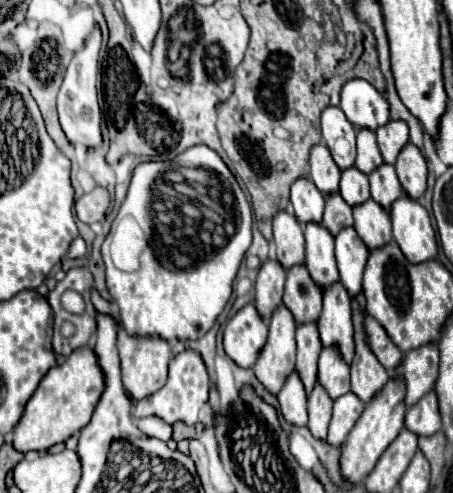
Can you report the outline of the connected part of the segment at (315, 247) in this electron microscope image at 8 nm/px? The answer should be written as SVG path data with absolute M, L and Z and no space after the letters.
M319 224L305 226L305 266L321 290L339 280L333 236Z

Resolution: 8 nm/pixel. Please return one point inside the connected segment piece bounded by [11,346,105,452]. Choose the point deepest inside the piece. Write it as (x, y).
(67, 397)

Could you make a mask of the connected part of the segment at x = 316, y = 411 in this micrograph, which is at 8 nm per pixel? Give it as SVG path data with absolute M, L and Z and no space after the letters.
M317 384L315 390L309 394L309 424L307 428L317 440L327 440L327 428L331 422L331 408L333 400L327 392Z

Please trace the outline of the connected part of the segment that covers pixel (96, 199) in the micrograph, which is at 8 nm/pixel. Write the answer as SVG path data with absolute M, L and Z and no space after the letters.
M97 186L95 190L91 190L89 194L81 196L75 202L75 212L77 218L85 224L93 224L93 222L101 222L105 218L105 212L109 208L109 192L101 186Z

